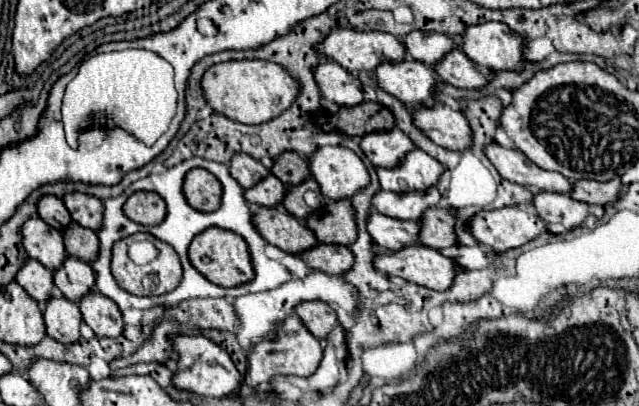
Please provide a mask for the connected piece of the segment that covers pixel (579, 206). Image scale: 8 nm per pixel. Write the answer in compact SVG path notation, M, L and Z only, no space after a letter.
M538 192L532 198L532 206L538 210L538 216L546 222L560 222L566 230L580 226L588 216L588 206L570 198L568 194L558 192Z

